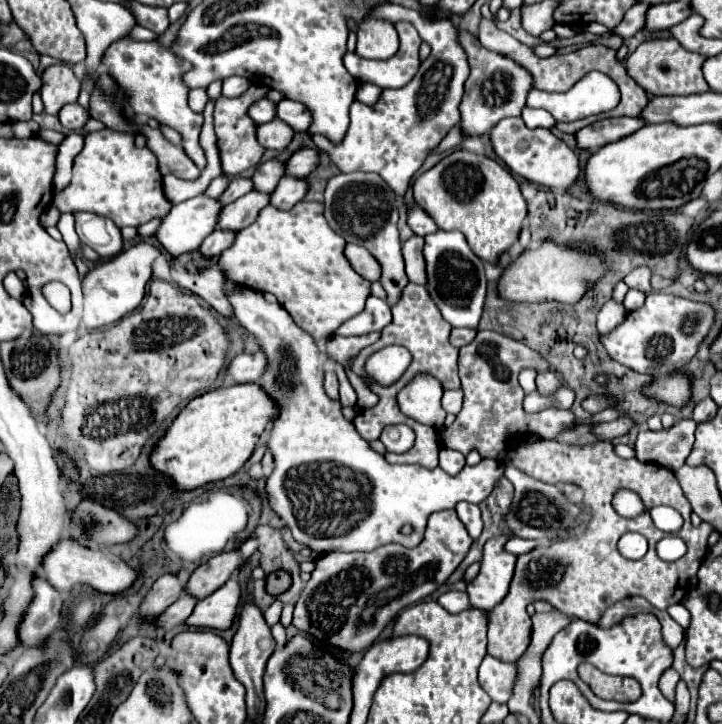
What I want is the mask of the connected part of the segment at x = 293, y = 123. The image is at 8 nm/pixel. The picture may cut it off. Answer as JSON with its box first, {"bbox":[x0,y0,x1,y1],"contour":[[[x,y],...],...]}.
{"bbox":[278,99,312,133],"contour":[[[284,99],[278,103],[278,119],[286,121],[298,133],[308,131],[310,123],[312,123],[312,115],[310,115],[308,107],[304,103],[292,101],[292,99]]]}

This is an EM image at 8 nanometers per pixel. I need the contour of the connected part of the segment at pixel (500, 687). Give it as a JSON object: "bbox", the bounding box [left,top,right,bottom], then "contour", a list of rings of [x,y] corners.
{"bbox":[478,654,516,703],"contour":[[[488,654],[478,669],[480,687],[498,703],[506,703],[510,699],[512,677],[516,677],[514,663],[502,663]]]}

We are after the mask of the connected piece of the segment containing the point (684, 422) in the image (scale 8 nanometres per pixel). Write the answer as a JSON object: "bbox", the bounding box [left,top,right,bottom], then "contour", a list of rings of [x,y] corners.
{"bbox":[636,419,694,471],"contour":[[[680,419],[670,429],[642,429],[636,439],[636,457],[644,463],[658,463],[672,471],[686,463],[694,445],[694,419]]]}

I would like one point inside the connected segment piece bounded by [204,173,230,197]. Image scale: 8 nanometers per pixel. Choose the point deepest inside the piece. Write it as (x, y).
(218, 186)

